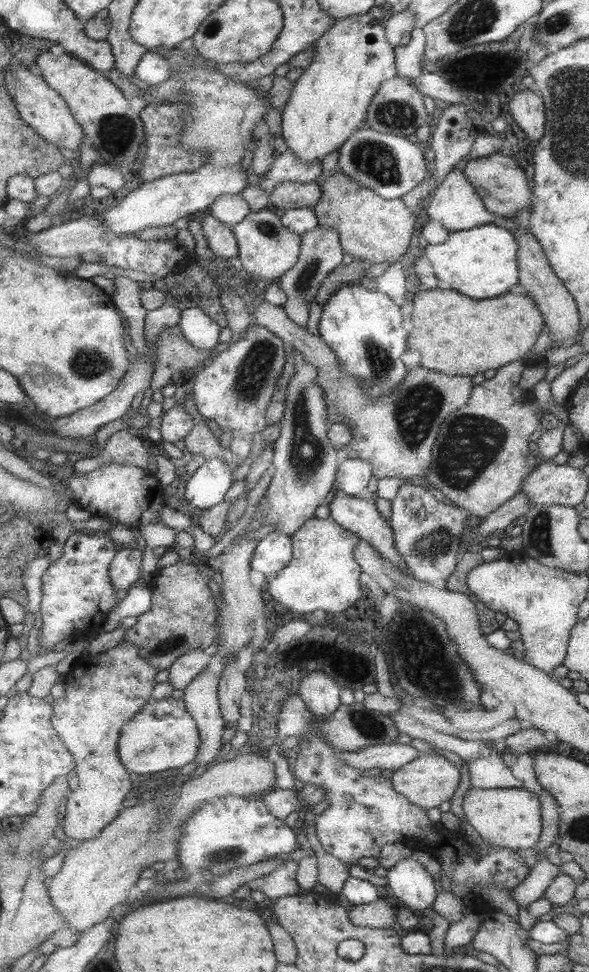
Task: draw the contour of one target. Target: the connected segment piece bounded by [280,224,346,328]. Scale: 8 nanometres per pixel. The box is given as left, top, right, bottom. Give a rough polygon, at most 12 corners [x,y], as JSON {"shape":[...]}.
{"shape":[[319,225],[302,236],[298,264],[280,280],[283,306],[306,328],[309,304],[342,265],[337,229]]}

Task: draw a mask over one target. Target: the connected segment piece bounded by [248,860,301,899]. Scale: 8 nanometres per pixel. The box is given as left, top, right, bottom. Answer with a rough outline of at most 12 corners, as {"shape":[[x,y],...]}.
{"shape":[[283,862],[275,873],[253,880],[269,898],[296,895],[298,862]]}

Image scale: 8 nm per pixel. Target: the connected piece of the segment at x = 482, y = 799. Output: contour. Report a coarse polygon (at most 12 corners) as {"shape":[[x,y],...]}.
{"shape":[[471,787],[464,815],[490,844],[535,848],[541,800],[527,789]]}

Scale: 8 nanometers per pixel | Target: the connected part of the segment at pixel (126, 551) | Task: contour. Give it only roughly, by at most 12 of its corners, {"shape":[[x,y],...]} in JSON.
{"shape":[[122,547],[110,575],[117,590],[142,578],[143,549]]}

